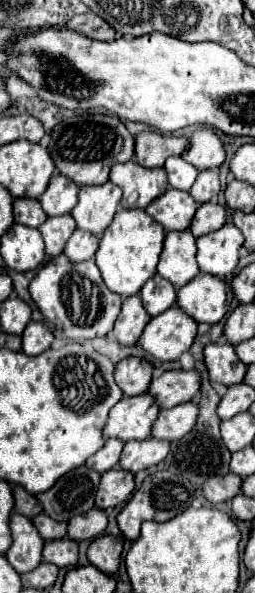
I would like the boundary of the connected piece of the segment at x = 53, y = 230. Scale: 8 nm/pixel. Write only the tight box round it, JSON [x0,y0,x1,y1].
[39,215,75,257]

